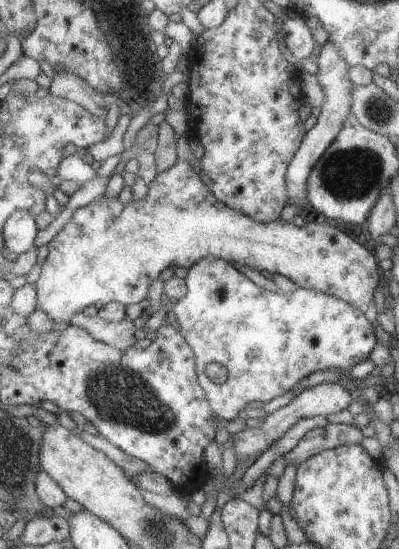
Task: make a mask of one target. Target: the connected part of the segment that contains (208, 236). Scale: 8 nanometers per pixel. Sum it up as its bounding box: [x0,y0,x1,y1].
[36,159,383,327]

